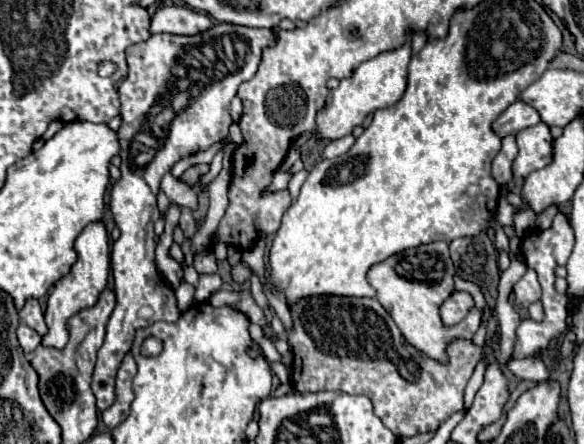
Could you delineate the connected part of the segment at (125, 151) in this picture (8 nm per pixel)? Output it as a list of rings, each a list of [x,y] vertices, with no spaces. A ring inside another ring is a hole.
[[[216,23],[212,29],[192,37],[158,33],[126,49],[130,73],[118,89],[122,125],[116,131],[122,165],[120,179],[110,189],[110,209],[120,229],[120,239],[112,247],[116,307],[106,323],[106,337],[98,349],[98,361],[92,373],[92,391],[100,411],[114,403],[116,371],[132,347],[136,329],[180,317],[180,309],[176,313],[176,297],[162,283],[154,261],[154,221],[160,217],[156,207],[160,181],[180,159],[206,151],[216,141],[228,137],[232,123],[230,101],[240,83],[254,77],[262,49],[274,45],[274,41],[274,29]],[[180,97],[186,97],[186,105],[176,109],[174,103]]]

